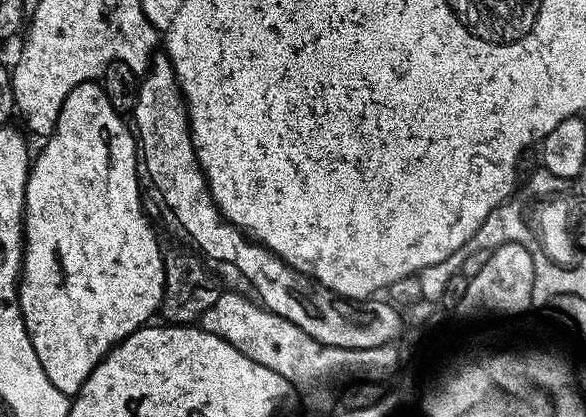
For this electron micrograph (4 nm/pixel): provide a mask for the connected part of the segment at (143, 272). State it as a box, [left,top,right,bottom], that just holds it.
[16,80,166,396]

